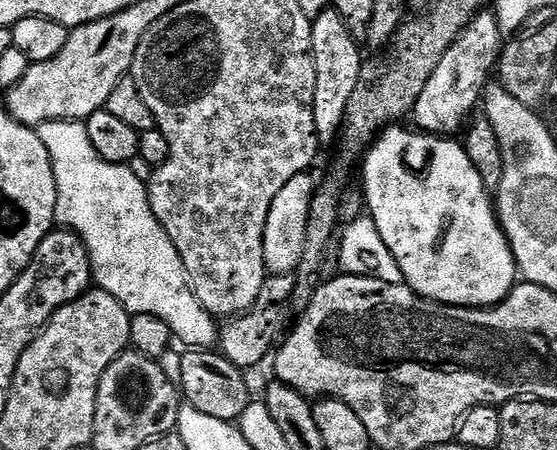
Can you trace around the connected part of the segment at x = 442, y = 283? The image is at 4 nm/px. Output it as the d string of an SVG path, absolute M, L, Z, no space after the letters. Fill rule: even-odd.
M400 124L389 126L373 141L362 159L362 198L367 209L368 206L372 209L370 217L382 240L386 240L386 248L398 260L405 283L423 298L447 306L497 306L517 285L518 271L512 246L500 226L490 192L482 184L482 176L478 176L478 168L470 164L470 156L459 141L404 128Z

